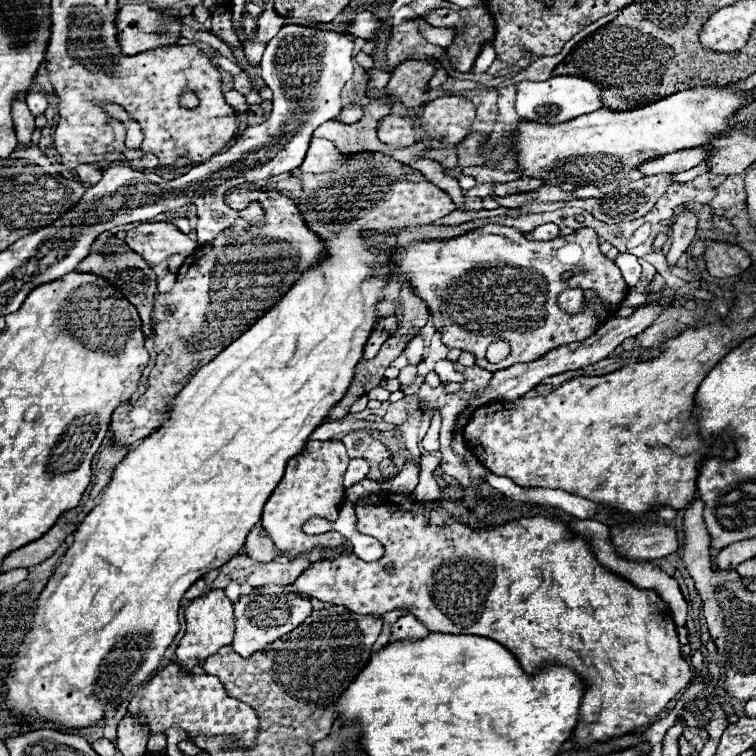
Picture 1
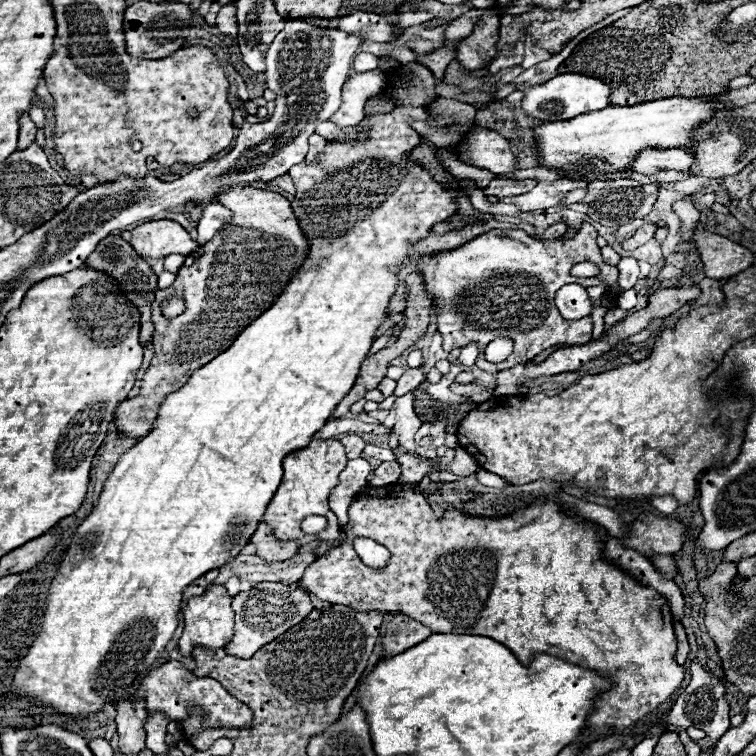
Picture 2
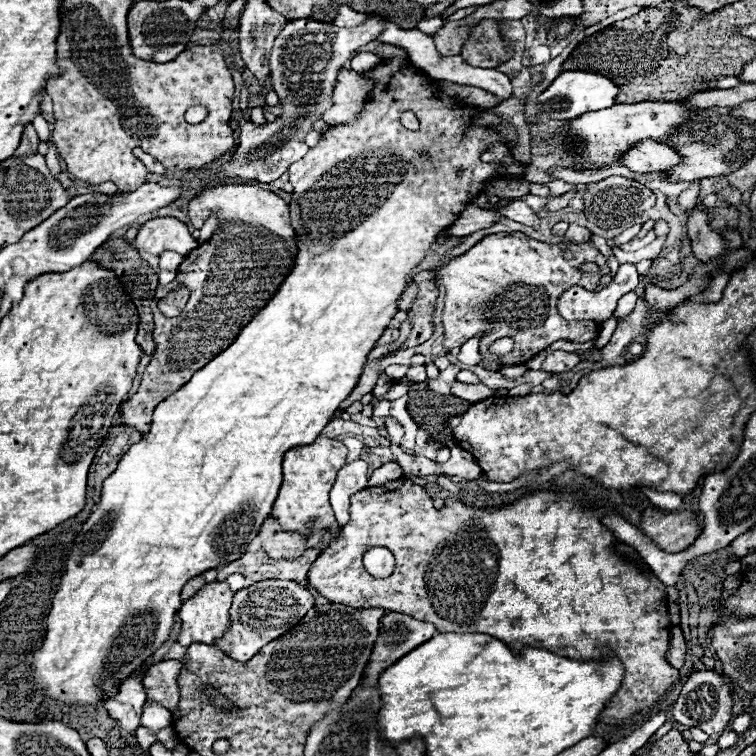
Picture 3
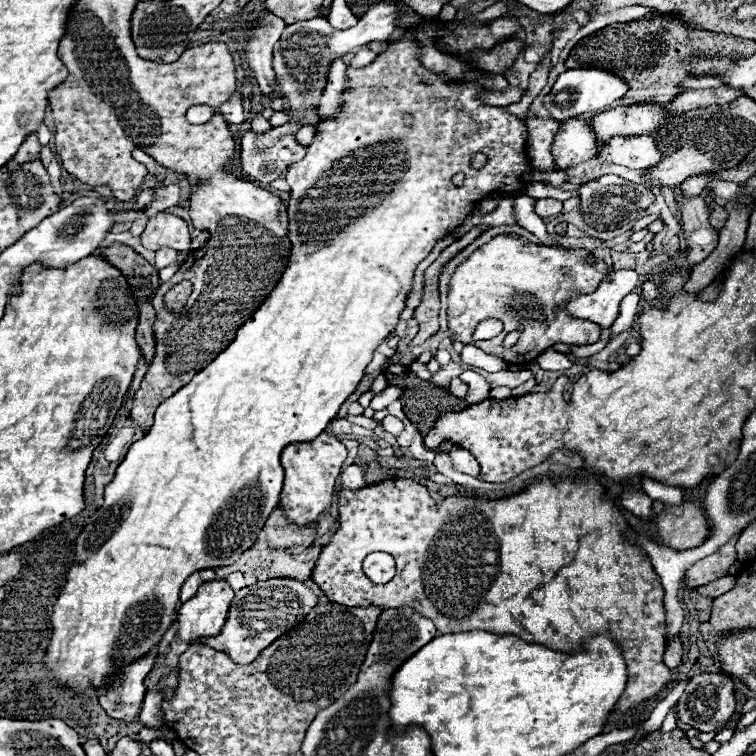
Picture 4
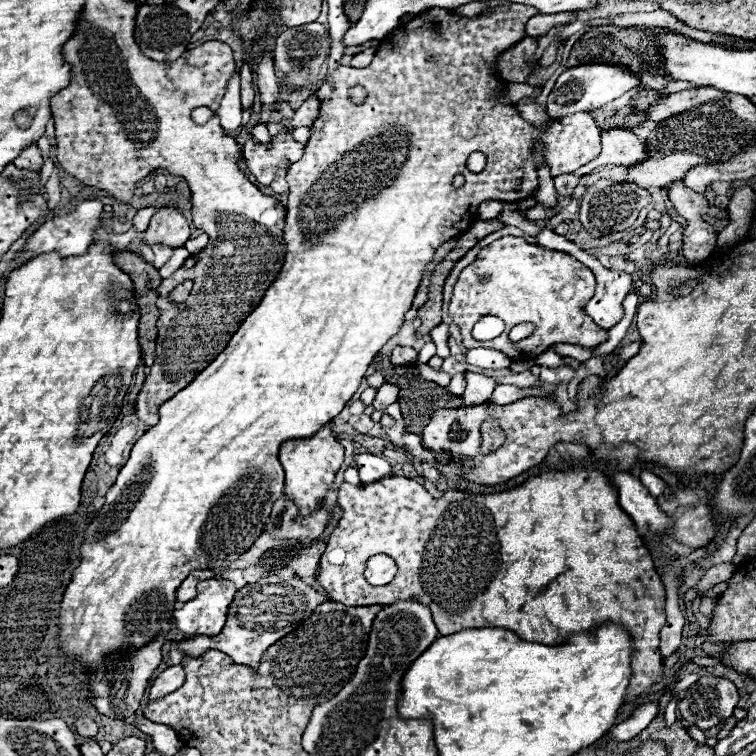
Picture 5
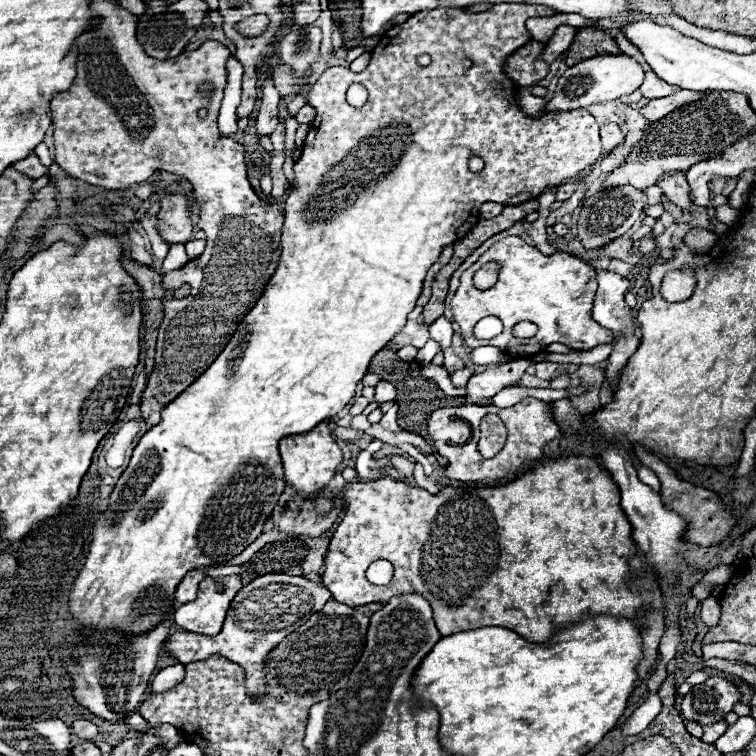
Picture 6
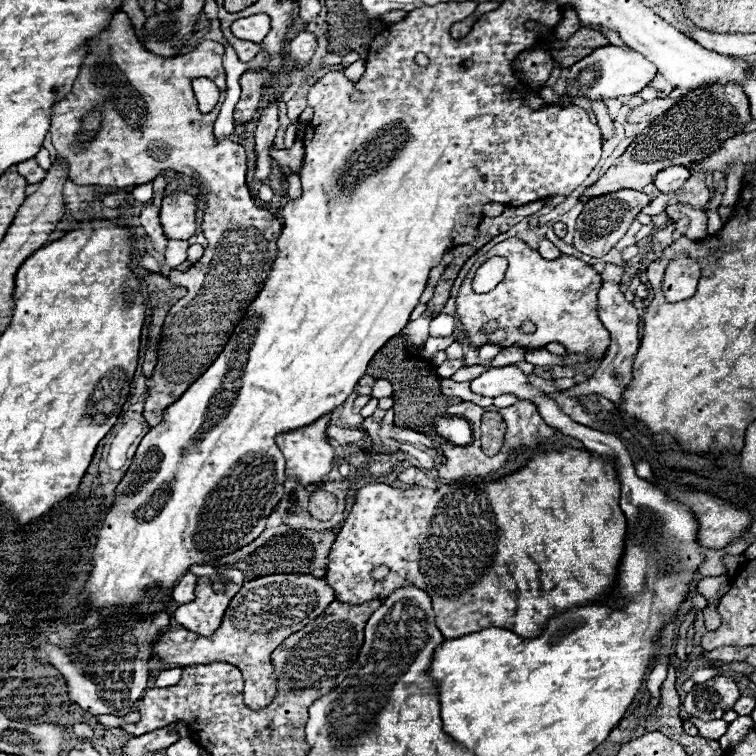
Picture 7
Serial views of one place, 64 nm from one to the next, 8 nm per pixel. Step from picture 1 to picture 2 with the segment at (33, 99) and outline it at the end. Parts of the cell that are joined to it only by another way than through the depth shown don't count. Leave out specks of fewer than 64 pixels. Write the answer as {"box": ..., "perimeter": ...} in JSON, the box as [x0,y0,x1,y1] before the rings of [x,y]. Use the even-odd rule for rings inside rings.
{"box":[30,100,44,128],"perimeter":[[[34,100],[32,106],[30,106],[30,118],[36,122],[38,128],[44,126],[44,106],[40,100]]]}

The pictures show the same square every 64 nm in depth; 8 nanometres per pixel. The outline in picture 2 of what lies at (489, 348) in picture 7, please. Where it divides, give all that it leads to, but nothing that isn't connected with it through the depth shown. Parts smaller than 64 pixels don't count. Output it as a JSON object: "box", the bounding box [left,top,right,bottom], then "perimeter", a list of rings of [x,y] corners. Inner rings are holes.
{"box":[458,344,478,366],"perimeter":[[[470,344],[470,346],[462,348],[462,354],[458,356],[458,362],[464,364],[464,366],[472,366],[476,362],[476,356],[478,356],[478,346]]]}

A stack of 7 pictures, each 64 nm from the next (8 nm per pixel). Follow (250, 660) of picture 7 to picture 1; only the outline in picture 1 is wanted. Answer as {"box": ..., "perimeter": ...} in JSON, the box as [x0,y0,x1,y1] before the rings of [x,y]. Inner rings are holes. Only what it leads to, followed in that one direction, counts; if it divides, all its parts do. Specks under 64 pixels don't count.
{"box":[232,586,312,658],"perimeter":[[[264,586],[256,588],[250,594],[244,594],[236,604],[236,636],[232,642],[232,648],[244,656],[250,658],[256,650],[264,650],[264,646],[270,646],[276,638],[282,638],[284,634],[292,632],[300,622],[304,622],[312,614],[312,604],[308,598],[298,598],[292,592],[286,592],[284,586]]]}

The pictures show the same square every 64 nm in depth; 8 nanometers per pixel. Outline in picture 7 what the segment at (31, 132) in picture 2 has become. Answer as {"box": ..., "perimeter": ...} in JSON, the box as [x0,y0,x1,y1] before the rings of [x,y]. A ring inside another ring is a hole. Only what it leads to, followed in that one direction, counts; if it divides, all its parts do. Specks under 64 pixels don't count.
{"box":[16,158,46,184],"perimeter":[[[34,158],[24,160],[24,162],[16,164],[16,166],[18,166],[18,172],[28,180],[28,184],[36,184],[36,182],[40,182],[40,180],[44,178],[44,174],[46,174],[46,170],[40,168],[38,162],[36,162]]]}

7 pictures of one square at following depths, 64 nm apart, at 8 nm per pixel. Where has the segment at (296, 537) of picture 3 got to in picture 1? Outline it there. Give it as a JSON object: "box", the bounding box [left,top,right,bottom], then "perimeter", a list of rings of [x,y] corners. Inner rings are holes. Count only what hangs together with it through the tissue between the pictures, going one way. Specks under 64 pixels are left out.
{"box":[244,524,278,562],"perimeter":[[[256,524],[248,532],[244,550],[246,550],[246,556],[256,562],[272,562],[274,558],[278,558],[278,550],[274,548],[274,542],[266,536],[266,532],[262,530],[260,524]]]}

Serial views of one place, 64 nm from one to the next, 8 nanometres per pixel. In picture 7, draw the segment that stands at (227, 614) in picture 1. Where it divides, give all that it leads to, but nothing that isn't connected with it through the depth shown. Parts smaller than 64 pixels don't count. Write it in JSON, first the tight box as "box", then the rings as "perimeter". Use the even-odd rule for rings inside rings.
{"box":[174,568,244,636],"perimeter":[[[230,568],[218,576],[198,578],[194,592],[196,598],[190,604],[178,606],[174,620],[200,636],[212,636],[220,628],[222,616],[242,584],[244,574],[236,568]]]}

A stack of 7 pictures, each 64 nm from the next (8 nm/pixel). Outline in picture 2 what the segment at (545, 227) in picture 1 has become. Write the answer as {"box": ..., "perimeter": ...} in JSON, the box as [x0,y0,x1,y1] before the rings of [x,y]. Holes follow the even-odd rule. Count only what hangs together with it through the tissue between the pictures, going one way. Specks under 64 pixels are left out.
{"box":[540,222,566,240],"perimeter":[[[558,222],[558,224],[552,224],[552,226],[548,226],[546,230],[544,230],[544,234],[540,236],[540,238],[544,238],[544,240],[556,240],[556,238],[560,238],[564,232],[566,232],[566,224],[564,222]]]}

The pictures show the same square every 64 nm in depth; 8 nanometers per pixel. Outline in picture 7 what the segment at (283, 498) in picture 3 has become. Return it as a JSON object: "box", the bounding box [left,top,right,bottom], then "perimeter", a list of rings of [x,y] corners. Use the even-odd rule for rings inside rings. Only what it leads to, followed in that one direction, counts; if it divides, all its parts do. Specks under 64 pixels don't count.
{"box":[276,416,336,486],"perimeter":[[[322,416],[312,426],[306,426],[302,430],[284,432],[284,434],[278,434],[278,438],[276,438],[278,448],[282,450],[282,454],[286,458],[286,476],[296,478],[302,486],[324,482],[332,470],[332,462],[334,462],[336,454],[334,454],[334,448],[328,444],[328,436],[326,436],[328,422],[330,422],[330,416]]]}

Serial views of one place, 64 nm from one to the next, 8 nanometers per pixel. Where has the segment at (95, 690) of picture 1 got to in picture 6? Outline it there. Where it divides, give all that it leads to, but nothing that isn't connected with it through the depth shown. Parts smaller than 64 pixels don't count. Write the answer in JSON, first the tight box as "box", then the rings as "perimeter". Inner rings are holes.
{"box":[68,4,600,636],"perimeter":[[[496,4],[496,6],[492,6],[490,10],[486,10],[484,14],[468,14],[464,8],[454,8],[454,6],[448,6],[448,8],[446,8],[446,6],[440,6],[440,8],[436,8],[436,10],[422,10],[422,12],[416,12],[412,18],[408,18],[404,24],[396,24],[394,28],[390,28],[390,30],[380,38],[378,46],[372,50],[372,60],[370,60],[370,64],[368,64],[368,68],[366,68],[364,72],[356,74],[356,72],[350,72],[348,68],[334,66],[334,68],[328,68],[328,70],[320,76],[320,80],[312,86],[312,90],[310,90],[310,94],[308,94],[308,104],[312,104],[312,106],[316,108],[316,118],[314,118],[314,122],[310,124],[310,132],[308,132],[306,142],[304,142],[304,146],[302,146],[302,156],[298,158],[298,162],[294,162],[294,184],[292,184],[292,190],[290,190],[288,200],[286,200],[286,206],[284,206],[284,216],[286,216],[286,220],[284,220],[284,226],[282,226],[282,256],[280,256],[278,268],[276,268],[272,280],[268,282],[268,286],[264,288],[264,294],[262,294],[260,300],[254,304],[254,308],[244,316],[242,324],[238,326],[236,334],[232,336],[232,340],[228,342],[228,346],[222,350],[222,354],[212,362],[212,366],[208,366],[208,370],[206,370],[204,374],[200,374],[200,378],[198,378],[196,382],[192,382],[192,386],[188,386],[184,392],[180,392],[172,402],[168,402],[168,404],[162,408],[162,420],[160,420],[160,424],[152,426],[152,428],[140,438],[138,446],[134,448],[134,454],[132,454],[132,460],[130,460],[128,468],[122,472],[120,480],[116,482],[116,486],[114,486],[114,490],[112,490],[112,494],[110,494],[110,504],[108,504],[108,508],[102,512],[102,516],[96,520],[96,524],[94,524],[94,528],[92,528],[92,542],[90,542],[90,548],[88,548],[88,554],[86,554],[86,564],[84,564],[84,568],[78,572],[78,576],[76,576],[74,584],[72,584],[72,590],[70,590],[70,598],[68,598],[70,616],[72,616],[72,622],[76,624],[76,628],[80,630],[80,634],[86,634],[86,630],[90,628],[90,632],[96,632],[96,634],[100,634],[100,636],[106,636],[106,632],[110,632],[110,630],[116,630],[116,632],[120,632],[120,634],[124,634],[124,636],[138,636],[138,634],[146,634],[146,632],[154,630],[162,620],[172,618],[172,612],[170,612],[170,610],[174,610],[174,606],[172,606],[172,602],[174,602],[174,590],[176,590],[176,586],[182,582],[182,578],[184,578],[186,572],[196,570],[196,568],[220,566],[220,564],[224,564],[226,560],[238,556],[246,546],[250,546],[250,544],[262,534],[264,522],[270,518],[272,510],[274,510],[274,506],[276,506],[276,502],[278,502],[278,498],[280,498],[280,494],[282,494],[284,488],[286,488],[284,470],[280,470],[280,462],[278,462],[278,442],[280,442],[280,438],[286,438],[286,436],[292,436],[292,434],[306,434],[306,432],[310,432],[310,430],[316,428],[320,422],[336,416],[336,414],[352,400],[352,396],[356,394],[356,386],[358,386],[360,380],[366,376],[366,370],[368,370],[368,366],[370,366],[370,360],[376,356],[376,352],[380,352],[380,350],[404,328],[406,316],[412,312],[412,308],[416,306],[416,300],[418,300],[418,296],[420,296],[420,292],[422,292],[422,282],[424,282],[424,278],[426,278],[428,268],[438,260],[438,256],[440,256],[440,252],[442,252],[444,246],[462,240],[462,238],[472,230],[472,226],[480,220],[480,216],[478,216],[480,206],[482,206],[484,202],[498,202],[498,204],[516,206],[516,204],[534,200],[536,196],[542,194],[542,190],[544,190],[546,186],[558,186],[558,184],[562,184],[564,180],[574,178],[580,170],[584,170],[586,166],[594,164],[594,162],[600,158],[600,134],[598,134],[600,126],[598,126],[598,122],[594,120],[594,116],[592,116],[590,112],[586,112],[586,110],[570,110],[570,112],[544,112],[544,114],[538,116],[538,118],[524,116],[522,110],[518,108],[518,86],[502,72],[504,60],[506,60],[514,50],[518,50],[520,46],[524,46],[524,44],[530,40],[530,34],[528,34],[528,30],[524,28],[524,22],[526,22],[528,18],[534,18],[534,16],[552,16],[552,14],[554,14],[554,10],[544,8],[544,6],[534,6],[534,4]],[[422,54],[432,56],[430,66],[420,66],[420,64],[418,64],[418,56],[422,56]],[[354,82],[360,82],[360,84],[364,84],[364,86],[368,88],[368,102],[366,102],[362,108],[352,108],[352,106],[346,102],[346,90],[348,90],[348,86],[354,84]],[[474,154],[478,154],[478,156],[484,158],[484,168],[482,168],[482,172],[470,172],[470,170],[468,170],[468,158],[474,156]]]}

